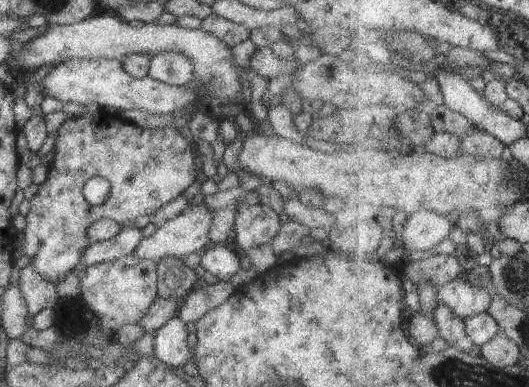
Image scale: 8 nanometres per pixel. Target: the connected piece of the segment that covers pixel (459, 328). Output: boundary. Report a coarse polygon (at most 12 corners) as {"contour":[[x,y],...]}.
{"contour":[[444,302],[434,318],[448,345],[475,355],[480,347],[468,335],[465,319]]}

